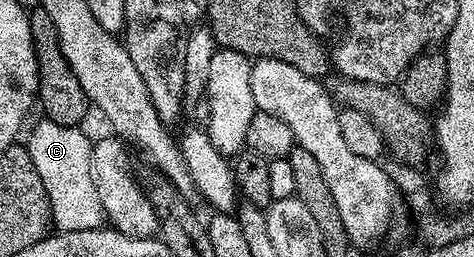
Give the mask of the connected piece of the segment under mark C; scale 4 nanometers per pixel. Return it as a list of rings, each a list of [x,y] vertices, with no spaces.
[[[43,118],[32,130],[25,147],[31,154],[35,168],[47,190],[49,205],[52,207],[52,221],[64,232],[95,229],[102,227],[105,217],[99,202],[95,180],[91,175],[92,139],[88,139],[82,129],[74,125],[55,123]]]

